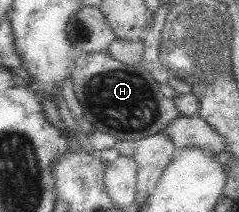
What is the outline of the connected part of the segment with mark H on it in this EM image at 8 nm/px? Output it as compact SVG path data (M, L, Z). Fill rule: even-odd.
M106 51L79 55L75 59L75 74L71 79L84 118L93 128L110 134L117 140L137 142L157 133L174 118L179 117L175 104L159 92L160 85L149 70L141 65L126 66L114 60Z

